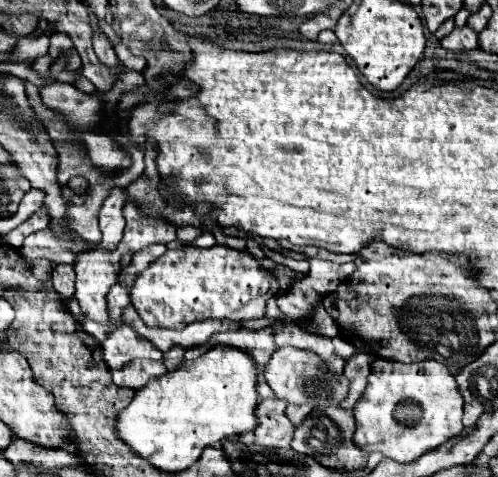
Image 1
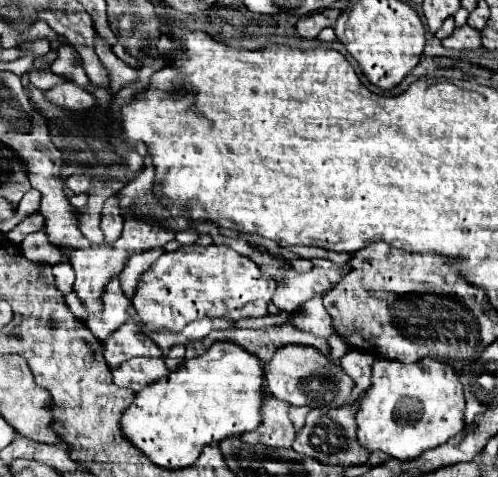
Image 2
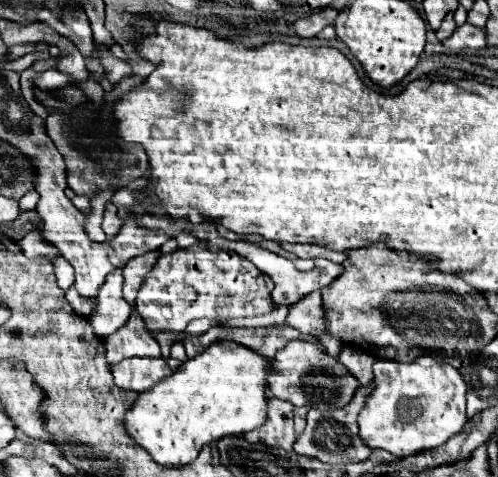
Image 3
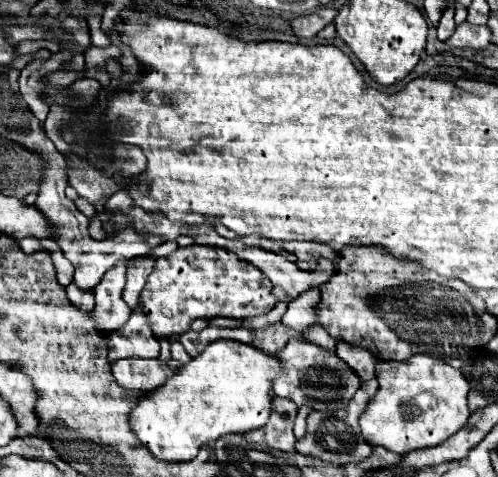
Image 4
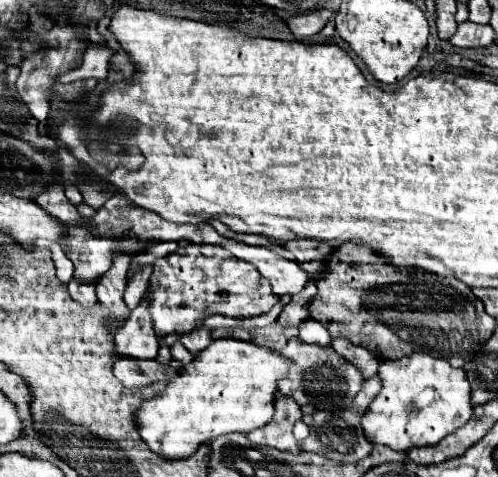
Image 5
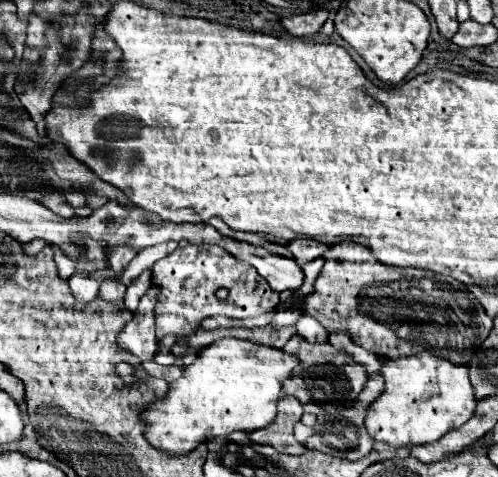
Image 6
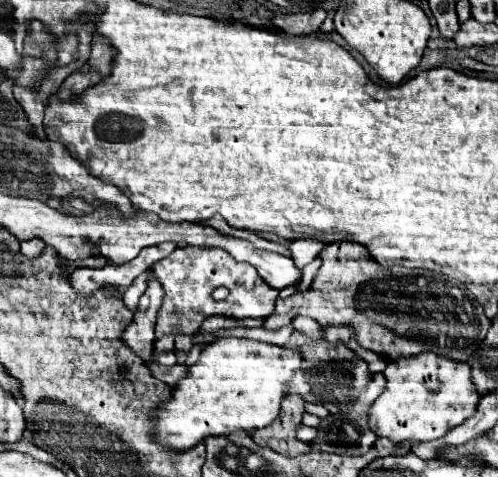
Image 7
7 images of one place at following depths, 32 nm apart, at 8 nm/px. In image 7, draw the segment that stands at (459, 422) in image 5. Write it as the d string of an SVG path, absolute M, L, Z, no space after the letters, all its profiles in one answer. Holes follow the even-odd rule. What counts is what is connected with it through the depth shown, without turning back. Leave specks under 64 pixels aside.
M416 354L410 358L398 358L388 360L388 366L382 372L386 376L386 388L378 396L378 400L368 410L368 426L378 438L388 438L392 444L402 442L428 442L442 438L448 430L460 426L464 420L468 420L478 406L478 392L470 380L470 366L462 362L452 362L448 358L436 356L436 354Z

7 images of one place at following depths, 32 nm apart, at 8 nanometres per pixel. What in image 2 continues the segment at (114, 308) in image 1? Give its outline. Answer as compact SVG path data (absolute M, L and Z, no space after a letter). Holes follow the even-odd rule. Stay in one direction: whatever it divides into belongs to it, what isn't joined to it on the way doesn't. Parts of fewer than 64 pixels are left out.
M118 276L112 278L112 282L106 288L106 294L102 294L103 313L100 320L96 322L86 322L86 328L90 328L90 332L104 342L106 336L110 336L120 324L124 324L128 320L128 306L130 300L126 298L126 294L120 288L120 280Z

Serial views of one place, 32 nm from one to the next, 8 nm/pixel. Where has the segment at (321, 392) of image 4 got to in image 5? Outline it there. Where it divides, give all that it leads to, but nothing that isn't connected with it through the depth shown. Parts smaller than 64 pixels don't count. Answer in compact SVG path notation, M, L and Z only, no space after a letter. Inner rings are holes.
M292 338L288 340L288 344L280 354L284 358L290 358L292 366L288 374L282 380L278 380L276 390L282 396L290 396L300 406L310 404L318 410L344 410L350 406L356 392L364 384L364 378L360 376L360 372L356 372L356 368L352 368L352 364L348 364L342 356L336 356L332 348L306 344L300 338Z

